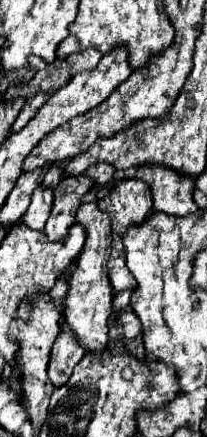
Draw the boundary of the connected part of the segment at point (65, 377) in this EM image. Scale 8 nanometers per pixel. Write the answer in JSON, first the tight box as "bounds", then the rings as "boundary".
{"bounds":[47,319,85,387],"boundary":[[[61,319],[61,333],[53,345],[49,367],[47,367],[49,381],[53,383],[53,387],[63,387],[69,381],[73,367],[81,361],[83,355],[85,355],[83,347],[77,343],[73,333],[67,329],[65,321]]]}

